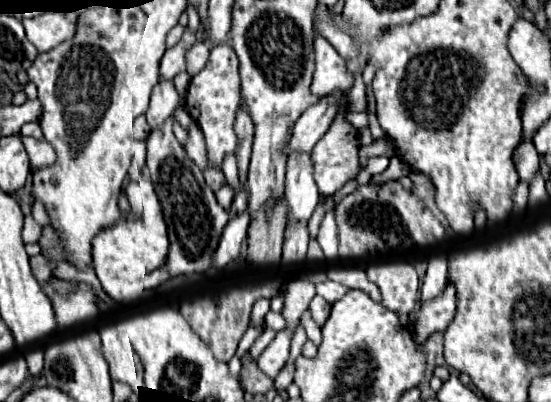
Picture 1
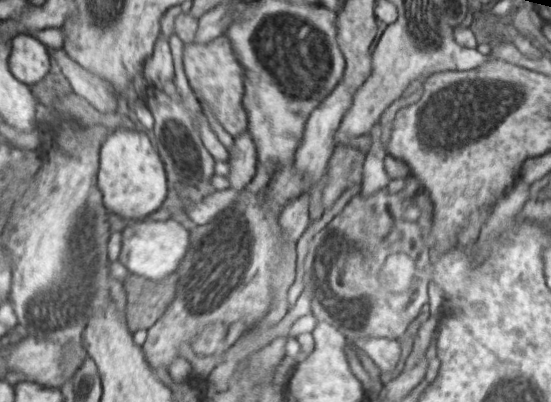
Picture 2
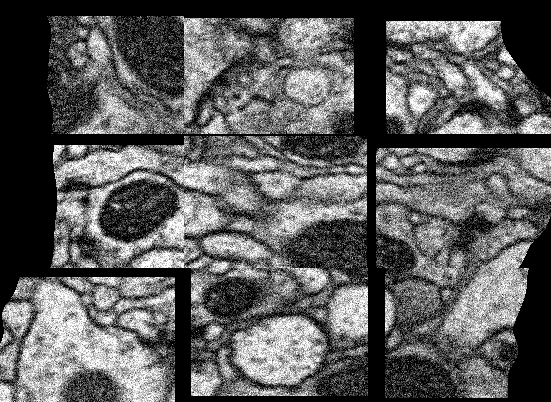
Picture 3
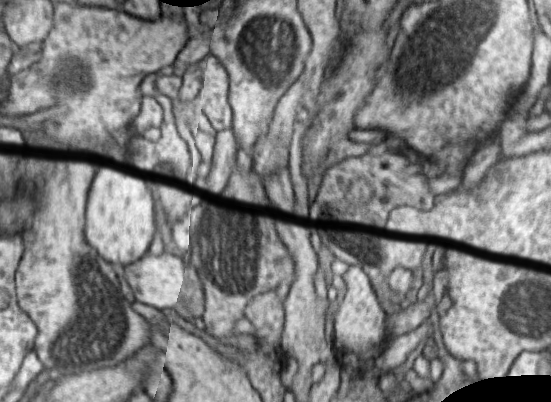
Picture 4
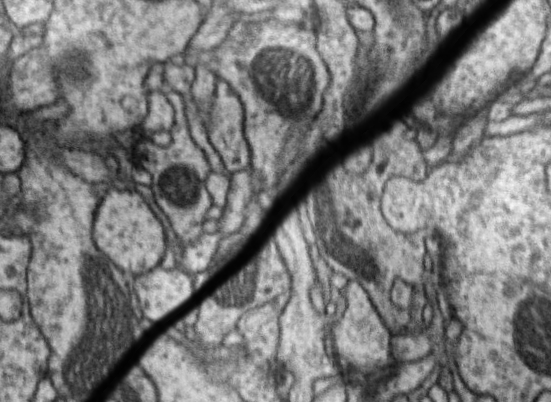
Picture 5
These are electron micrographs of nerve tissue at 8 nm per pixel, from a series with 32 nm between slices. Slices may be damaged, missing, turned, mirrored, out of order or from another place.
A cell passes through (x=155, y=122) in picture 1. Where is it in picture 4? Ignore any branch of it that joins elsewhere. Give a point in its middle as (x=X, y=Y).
(x=152, y=115)

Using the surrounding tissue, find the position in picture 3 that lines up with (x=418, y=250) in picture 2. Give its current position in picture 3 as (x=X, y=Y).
(x=281, y=68)

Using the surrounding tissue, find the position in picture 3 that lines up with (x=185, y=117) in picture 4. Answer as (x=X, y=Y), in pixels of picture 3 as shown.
(x=141, y=286)

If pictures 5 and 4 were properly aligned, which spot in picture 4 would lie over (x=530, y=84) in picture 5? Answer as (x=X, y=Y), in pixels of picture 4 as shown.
(x=532, y=99)

